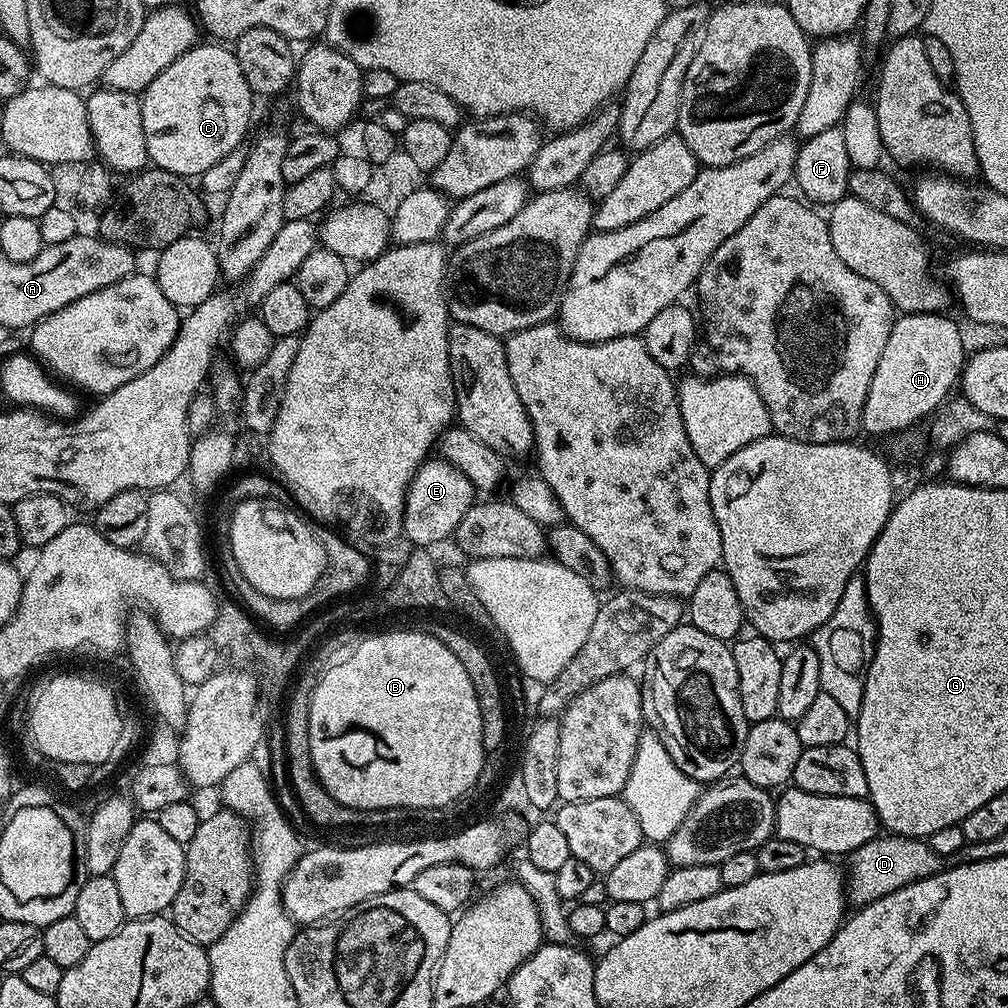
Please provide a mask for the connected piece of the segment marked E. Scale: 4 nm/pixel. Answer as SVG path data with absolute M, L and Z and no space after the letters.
M442 458L425 460L410 482L406 494L403 539L416 544L412 546L417 549L428 550L433 547L431 544L440 544L447 536L448 539L455 537L458 522L466 518L477 496L478 489L470 478L466 478L466 474L462 474L462 470L447 464Z

